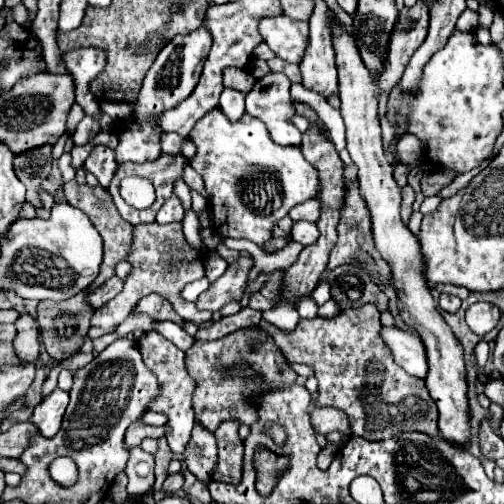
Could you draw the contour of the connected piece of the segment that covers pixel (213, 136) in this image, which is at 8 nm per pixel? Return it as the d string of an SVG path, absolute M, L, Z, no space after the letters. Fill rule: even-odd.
M214 109L200 119L200 123L196 123L196 129L192 129L190 137L198 147L198 153L190 165L204 177L206 193L210 195L208 205L214 213L214 227L224 237L248 239L256 245L262 245L272 239L272 227L278 219L286 217L296 203L314 199L320 193L318 171L304 159L300 147L276 147L276 143L268 139L264 123L252 119L250 115L244 115L238 123L230 123L220 109Z

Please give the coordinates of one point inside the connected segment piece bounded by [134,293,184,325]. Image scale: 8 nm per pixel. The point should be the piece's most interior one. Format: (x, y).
(154, 306)

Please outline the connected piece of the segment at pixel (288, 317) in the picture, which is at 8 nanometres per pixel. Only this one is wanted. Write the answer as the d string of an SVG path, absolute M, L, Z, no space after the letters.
M280 303L280 307L274 307L272 311L264 311L262 313L264 321L268 321L270 325L274 325L276 329L290 333L296 329L300 317L298 311L292 311L292 307L288 307L288 303Z

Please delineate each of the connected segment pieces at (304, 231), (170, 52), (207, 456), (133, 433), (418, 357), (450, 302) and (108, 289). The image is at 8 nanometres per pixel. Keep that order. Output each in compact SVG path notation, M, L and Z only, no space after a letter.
M300 221L300 223L294 223L294 227L292 227L292 239L302 245L312 245L318 241L318 237L320 237L320 231L318 231L316 223Z
M204 27L188 33L188 35L176 35L172 41L168 41L162 51L156 55L156 61L152 63L150 71L146 73L138 99L136 99L136 107L132 117L124 119L122 123L118 123L118 147L114 149L116 153L116 163L124 163L124 161L156 161L162 155L160 149L160 135L162 129L156 127L156 117L172 107L176 107L180 101L184 101L194 87L198 85L202 67L204 67L204 59L208 55L208 47L212 45L212 37L208 35L208 31L204 31Z
M198 423L194 425L192 439L184 451L184 461L188 465L188 471L194 473L200 483L208 485L212 481L218 461L218 447L214 435L208 435L208 431L204 431L204 427Z
M136 421L132 423L132 427L128 427L128 433L126 433L126 447L136 447L142 443L142 439L146 437L154 437L154 439L160 439L164 437L164 427L150 427L142 421Z
M396 327L382 329L382 337L392 349L394 361L408 371L410 375L418 379L426 379L428 375L428 361L426 361L426 349L418 333L402 331Z
M446 293L440 295L440 307L444 311L448 311L448 313L456 313L460 309L460 303L462 301L458 297L454 297L454 295L446 295Z
M112 277L112 279L108 279L104 285L96 287L96 289L92 291L92 295L86 295L86 301L92 303L94 309L98 309L98 307L102 307L106 301L110 301L116 293L120 293L120 287L122 287L122 279L120 279L120 277Z

